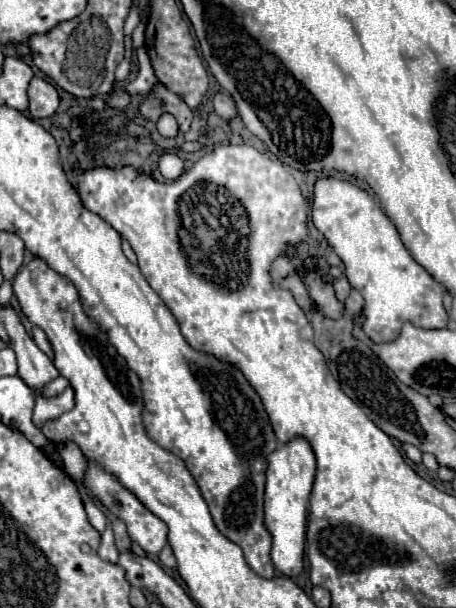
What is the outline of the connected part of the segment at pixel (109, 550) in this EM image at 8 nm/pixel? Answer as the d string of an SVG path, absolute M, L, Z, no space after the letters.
M107 528L103 534L101 534L101 544L99 544L99 556L107 562L117 562L119 558L119 552L115 548L115 542L113 542L113 530Z

